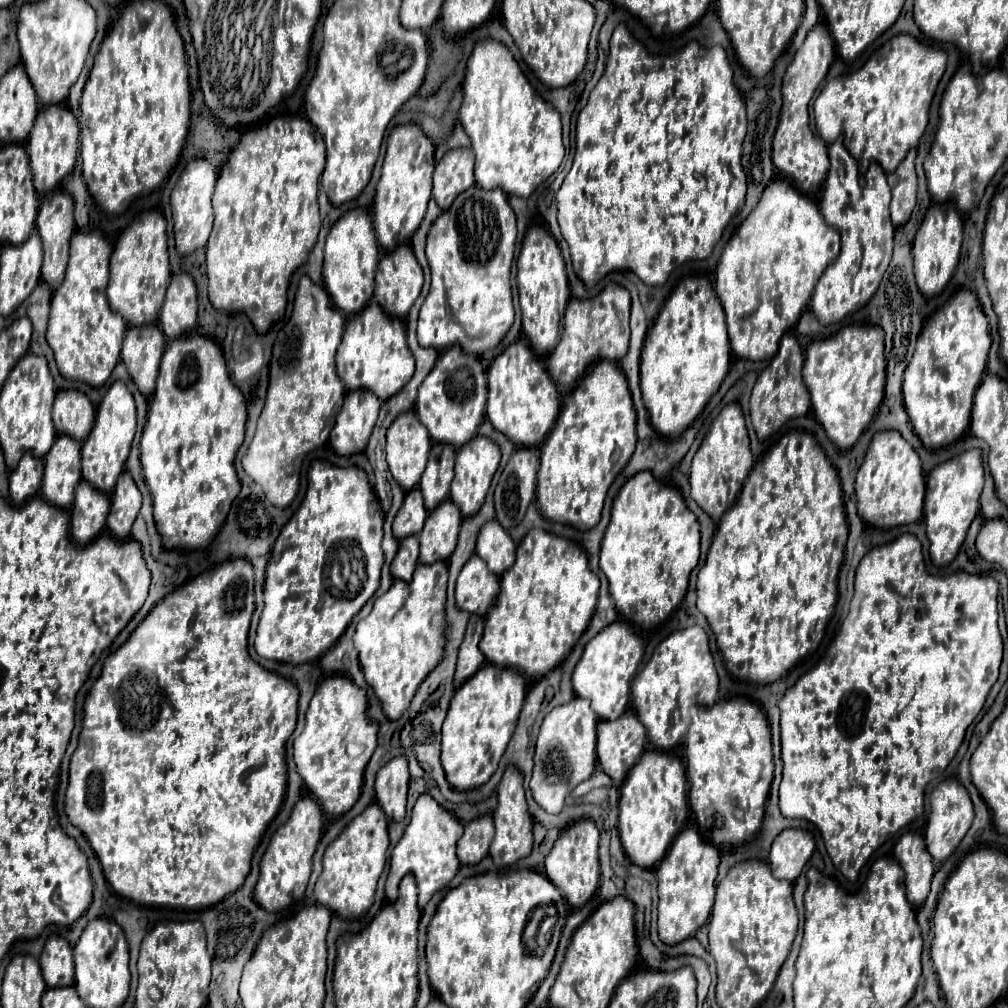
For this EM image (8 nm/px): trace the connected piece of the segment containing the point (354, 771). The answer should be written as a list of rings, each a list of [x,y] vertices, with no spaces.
[[[347,676],[325,678],[309,702],[305,714],[305,728],[295,738],[295,764],[299,776],[313,792],[323,810],[331,816],[341,816],[357,802],[363,772],[377,746],[377,722],[367,716],[367,694],[355,686]]]

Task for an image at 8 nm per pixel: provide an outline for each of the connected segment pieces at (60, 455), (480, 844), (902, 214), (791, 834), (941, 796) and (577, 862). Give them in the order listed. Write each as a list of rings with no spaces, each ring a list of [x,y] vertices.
[[[59,434],[53,448],[45,456],[45,474],[41,492],[49,504],[69,508],[73,492],[81,482],[81,442],[67,434]]]
[[[483,814],[479,818],[473,818],[465,824],[465,832],[457,842],[457,858],[461,864],[477,864],[481,858],[487,856],[489,844],[493,840],[493,816]]]
[[[915,150],[899,164],[899,168],[887,174],[891,186],[891,222],[901,226],[909,220],[917,202],[917,172],[915,172]]]
[[[783,830],[771,846],[769,864],[777,878],[795,882],[795,878],[801,874],[805,862],[811,858],[815,850],[813,834],[807,830]]]
[[[949,778],[949,780],[941,782],[931,792],[931,814],[929,814],[929,820],[927,820],[925,842],[927,842],[927,850],[933,856],[935,864],[941,864],[943,860],[949,858],[949,854],[957,848],[957,844],[963,840],[963,836],[971,828],[973,818],[975,818],[973,804],[971,804],[969,794],[965,792],[963,784],[957,778]]]
[[[581,818],[561,832],[561,836],[553,844],[549,856],[545,858],[545,874],[561,890],[565,900],[575,908],[583,906],[597,890],[597,884],[599,884],[597,850],[599,850],[599,830],[591,818]]]

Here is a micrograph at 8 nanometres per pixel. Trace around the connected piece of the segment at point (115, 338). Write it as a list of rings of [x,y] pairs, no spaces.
[[[75,232],[71,240],[71,258],[61,286],[53,292],[47,342],[55,354],[57,368],[65,378],[81,380],[91,386],[103,386],[119,362],[119,350],[125,336],[125,320],[109,308],[105,288],[109,280],[111,242],[101,232]]]

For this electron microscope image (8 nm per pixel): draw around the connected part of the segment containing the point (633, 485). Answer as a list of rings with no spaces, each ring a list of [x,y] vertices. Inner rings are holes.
[[[647,470],[631,476],[613,500],[599,558],[619,614],[643,628],[665,620],[687,592],[689,574],[699,562],[699,542],[699,522],[675,486],[663,484]]]

